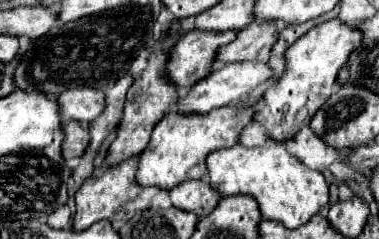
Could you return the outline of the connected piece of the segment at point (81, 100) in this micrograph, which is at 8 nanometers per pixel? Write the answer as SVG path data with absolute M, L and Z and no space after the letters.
M72 88L58 96L60 116L66 120L76 120L80 124L90 124L106 108L106 96L96 88Z

